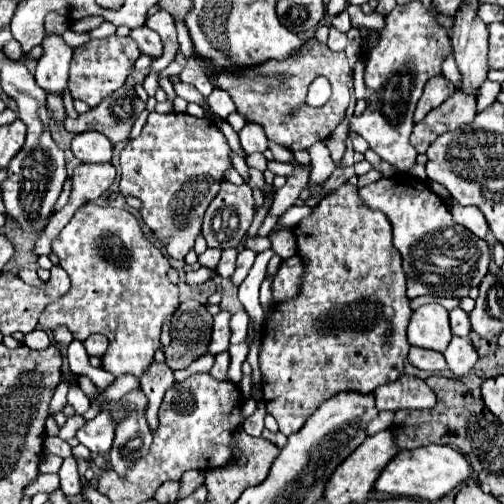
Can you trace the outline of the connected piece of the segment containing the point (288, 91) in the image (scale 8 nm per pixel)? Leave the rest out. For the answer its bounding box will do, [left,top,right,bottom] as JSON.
[203,38,349,152]

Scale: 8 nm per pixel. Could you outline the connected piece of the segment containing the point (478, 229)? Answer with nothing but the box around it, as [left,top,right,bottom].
[449,202,487,238]

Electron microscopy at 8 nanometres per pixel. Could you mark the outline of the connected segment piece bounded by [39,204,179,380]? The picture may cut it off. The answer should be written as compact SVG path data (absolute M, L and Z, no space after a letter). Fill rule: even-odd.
M83 204L75 212L71 222L61 230L59 238L53 240L53 252L59 256L61 268L69 274L71 288L63 298L47 304L47 308L43 310L39 318L43 330L49 332L61 324L71 330L71 318L85 318L83 332L99 332L109 338L109 348L101 358L101 368L111 372L115 378L131 374L139 380L155 362L153 356L161 348L159 336L165 318L171 316L179 306L177 286L167 278L167 270L171 266L169 258L145 236L139 220L131 212L113 206L101 208L95 204Z

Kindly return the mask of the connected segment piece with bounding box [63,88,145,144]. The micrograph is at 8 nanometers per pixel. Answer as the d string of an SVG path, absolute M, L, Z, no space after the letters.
M119 88L89 112L79 114L79 118L65 118L63 126L71 134L83 134L91 130L101 132L113 144L119 144L129 140L133 122L137 120L137 112L143 110L145 102L141 102L131 88Z

